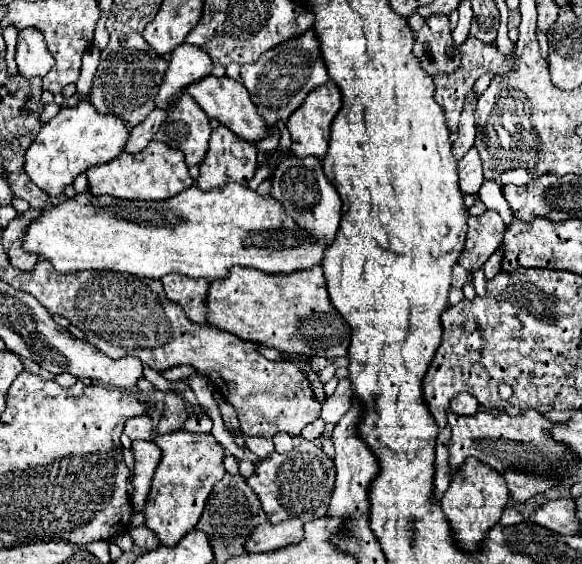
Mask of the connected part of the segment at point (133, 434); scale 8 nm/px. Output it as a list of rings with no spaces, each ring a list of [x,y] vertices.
[[[135,416],[125,422],[125,434],[131,440],[153,440],[153,424],[149,416]]]

